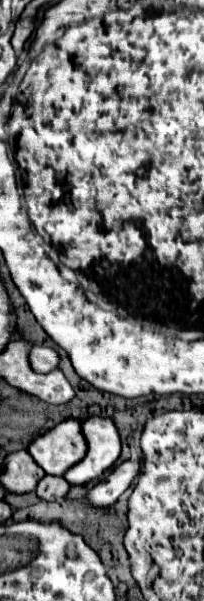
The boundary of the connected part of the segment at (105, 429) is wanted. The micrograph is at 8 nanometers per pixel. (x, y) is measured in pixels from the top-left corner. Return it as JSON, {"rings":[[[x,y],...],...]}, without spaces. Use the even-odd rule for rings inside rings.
{"rings":[[[91,416],[81,424],[81,432],[87,440],[87,454],[81,462],[77,462],[77,466],[63,474],[71,486],[87,484],[89,480],[99,478],[117,462],[121,454],[119,432],[111,418]]]}

